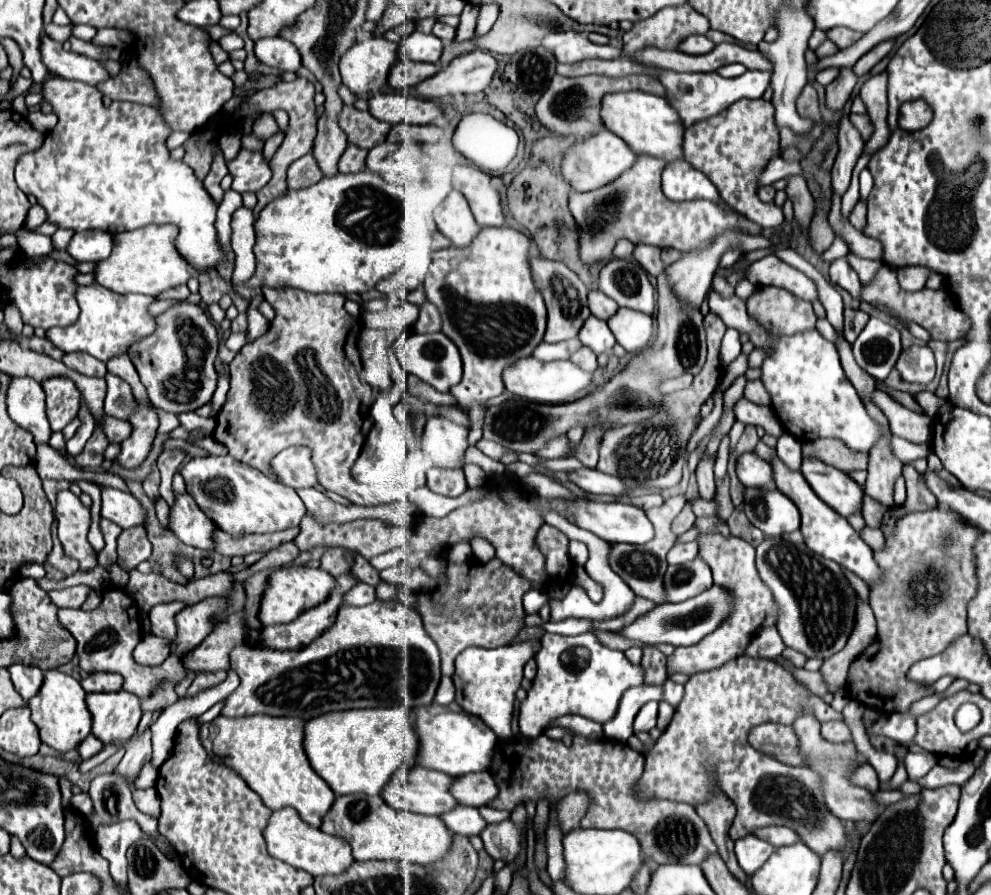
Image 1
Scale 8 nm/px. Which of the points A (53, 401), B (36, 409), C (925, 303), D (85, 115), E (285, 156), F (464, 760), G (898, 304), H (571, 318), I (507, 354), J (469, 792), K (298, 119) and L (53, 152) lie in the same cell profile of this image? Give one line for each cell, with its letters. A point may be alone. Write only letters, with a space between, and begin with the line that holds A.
A
B
C G
D L
E K
F
H
I
J

